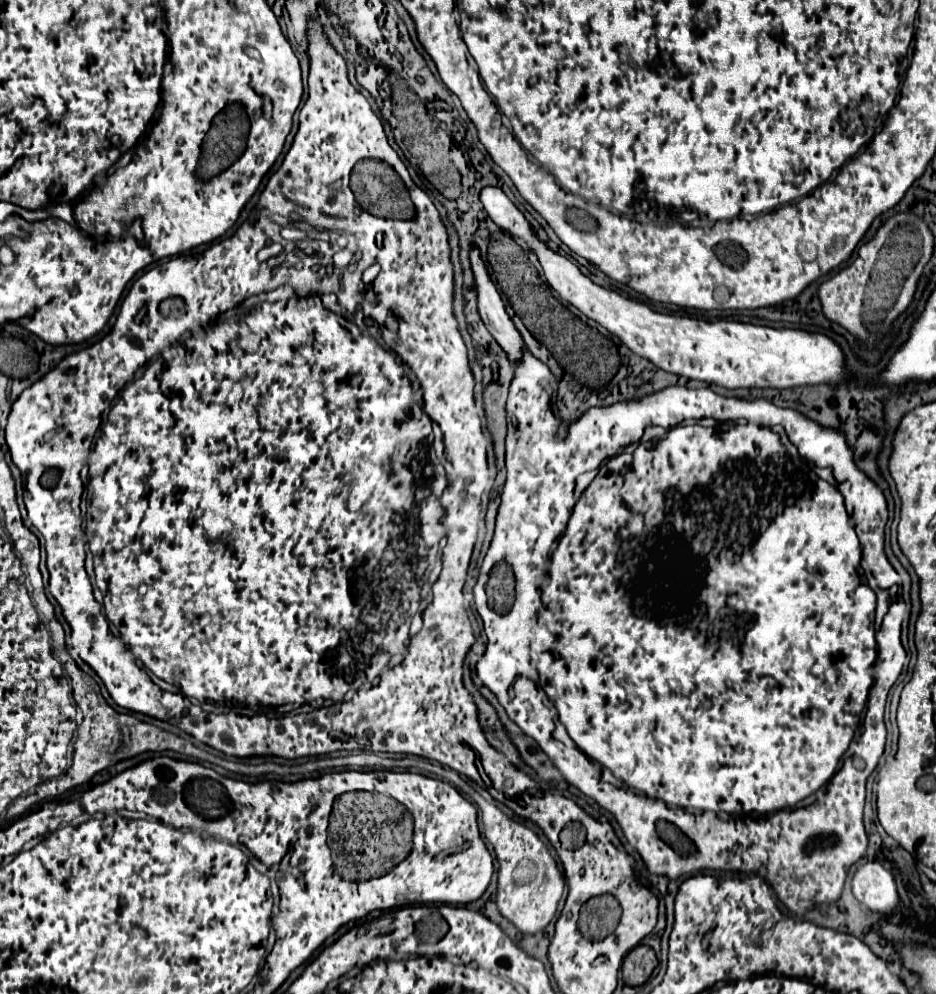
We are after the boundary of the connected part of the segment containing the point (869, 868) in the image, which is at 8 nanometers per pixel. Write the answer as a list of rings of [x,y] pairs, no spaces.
[[[865,862],[857,868],[853,894],[861,904],[879,914],[889,914],[899,902],[893,874],[879,862]]]

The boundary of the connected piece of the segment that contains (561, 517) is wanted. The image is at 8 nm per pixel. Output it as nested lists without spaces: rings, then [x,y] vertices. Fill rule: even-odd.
[[[525,350],[525,354],[523,354],[523,360],[521,360],[521,364],[515,364],[515,366],[513,366],[513,370],[515,370],[515,378],[513,378],[513,382],[511,382],[511,388],[509,388],[509,398],[507,398],[507,416],[509,416],[509,420],[507,420],[507,430],[509,430],[509,432],[507,432],[507,458],[505,458],[505,462],[507,462],[507,482],[505,482],[505,488],[503,488],[503,496],[501,496],[501,508],[499,508],[499,514],[497,514],[497,526],[495,526],[495,536],[493,536],[493,542],[491,542],[491,548],[489,548],[489,558],[499,558],[499,560],[491,560],[491,562],[489,562],[489,564],[485,564],[485,568],[483,568],[483,574],[481,574],[481,578],[479,578],[479,582],[477,582],[477,586],[475,586],[475,606],[477,606],[477,612],[479,612],[479,616],[481,616],[481,618],[483,618],[483,622],[485,622],[485,630],[487,630],[487,637],[488,637],[488,642],[487,642],[487,650],[485,650],[485,654],[483,654],[483,658],[481,658],[481,660],[479,660],[479,662],[477,662],[477,674],[479,674],[479,678],[481,678],[481,680],[483,680],[483,684],[485,684],[485,686],[489,686],[489,688],[491,688],[491,690],[493,690],[493,692],[495,692],[495,694],[497,694],[497,698],[499,698],[499,702],[501,702],[501,706],[503,706],[503,708],[505,708],[505,710],[507,710],[507,714],[509,714],[509,716],[511,716],[511,714],[513,714],[513,710],[514,710],[514,709],[516,709],[516,711],[517,711],[517,712],[516,712],[516,713],[518,713],[518,714],[517,714],[517,715],[518,715],[518,716],[516,716],[516,717],[509,717],[509,718],[510,718],[510,719],[511,719],[511,720],[513,720],[513,721],[514,721],[514,722],[515,722],[515,723],[516,723],[516,724],[517,724],[517,725],[518,725],[518,726],[519,726],[519,728],[520,728],[520,729],[521,729],[521,730],[522,730],[522,731],[523,731],[523,732],[525,732],[525,734],[529,734],[529,736],[533,736],[533,738],[535,738],[535,740],[537,740],[537,742],[539,742],[539,746],[541,746],[541,748],[543,748],[543,750],[545,750],[545,752],[547,752],[547,756],[549,756],[549,758],[551,758],[551,760],[553,760],[553,764],[555,764],[555,766],[557,766],[557,768],[559,768],[559,770],[561,770],[561,774],[563,774],[563,776],[565,776],[565,778],[567,778],[567,780],[569,780],[569,782],[571,782],[571,784],[575,784],[575,786],[577,786],[577,788],[579,788],[579,790],[581,790],[581,792],[583,792],[583,794],[587,794],[587,796],[591,796],[591,798],[593,798],[593,800],[597,800],[597,802],[599,802],[599,804],[601,804],[601,806],[603,806],[603,808],[607,808],[607,810],[609,810],[609,812],[611,812],[611,814],[613,814],[613,816],[615,816],[615,818],[617,818],[617,822],[619,822],[619,824],[621,824],[621,828],[623,828],[623,832],[625,832],[625,836],[627,836],[627,840],[629,840],[629,844],[631,844],[631,846],[635,846],[635,848],[637,848],[637,852],[639,852],[639,854],[641,854],[641,858],[643,858],[643,860],[645,860],[645,864],[647,864],[647,868],[649,868],[649,870],[651,870],[651,872],[653,872],[653,874],[657,874],[657,876],[669,876],[669,878],[679,878],[679,876],[683,876],[683,874],[693,874],[693,872],[699,872],[699,870],[729,870],[729,872],[733,872],[733,874],[739,874],[739,876],[745,876],[745,878],[749,878],[749,876],[751,876],[751,874],[757,874],[757,876],[759,876],[759,878],[763,878],[763,880],[762,880],[762,881],[763,881],[763,882],[762,882],[762,884],[767,884],[767,886],[769,886],[769,888],[771,888],[771,892],[773,892],[773,898],[775,898],[775,900],[777,900],[777,902],[778,902],[778,901],[779,901],[779,900],[781,900],[781,904],[783,904],[783,906],[785,906],[785,908],[787,908],[787,910],[789,910],[789,912],[791,912],[791,914],[793,914],[793,916],[797,916],[797,918],[805,918],[805,912],[807,912],[807,910],[809,910],[809,908],[811,908],[811,906],[813,906],[813,904],[823,904],[823,902],[835,902],[835,900],[839,900],[839,896],[841,896],[841,890],[843,890],[843,882],[845,882],[845,876],[847,876],[847,870],[849,870],[849,868],[851,868],[851,864],[855,864],[855,862],[857,862],[857,860],[859,860],[859,858],[863,858],[863,856],[865,856],[865,850],[867,850],[867,832],[865,832],[865,826],[863,826],[863,804],[865,804],[865,782],[867,782],[867,778],[869,778],[869,774],[871,774],[871,772],[873,772],[873,770],[875,770],[875,766],[877,766],[877,762],[879,762],[879,758],[881,758],[881,754],[883,754],[883,748],[885,748],[885,734],[887,734],[887,732],[885,732],[885,722],[883,722],[883,710],[885,710],[885,700],[887,700],[887,694],[889,694],[889,690],[891,690],[891,686],[893,686],[893,684],[895,684],[895,680],[897,680],[897,678],[899,678],[899,676],[900,676],[900,674],[902,674],[902,673],[903,673],[903,672],[906,672],[906,671],[907,671],[907,669],[908,669],[908,664],[909,664],[909,655],[908,655],[908,653],[907,653],[907,652],[906,652],[906,651],[905,651],[905,649],[904,649],[904,647],[903,647],[903,644],[902,644],[902,642],[901,642],[901,625],[902,625],[902,622],[903,622],[903,619],[904,619],[904,616],[905,616],[905,610],[906,610],[906,608],[904,608],[904,607],[899,607],[899,606],[898,606],[898,605],[895,605],[895,604],[894,604],[894,605],[893,605],[893,603],[891,603],[891,605],[890,605],[890,608],[889,608],[889,611],[888,611],[888,613],[887,613],[887,614],[886,614],[886,615],[885,615],[885,617],[884,617],[884,619],[883,619],[883,622],[882,622],[882,624],[881,624],[881,626],[880,626],[880,628],[879,628],[879,629],[878,629],[878,630],[877,630],[877,632],[876,632],[876,642],[875,642],[875,628],[873,628],[873,622],[875,622],[875,592],[873,592],[873,590],[875,590],[875,586],[877,586],[877,588],[881,588],[881,590],[889,590],[889,588],[891,588],[891,586],[895,586],[895,584],[901,584],[901,578],[899,578],[899,574],[897,574],[897,572],[895,572],[895,570],[893,570],[893,566],[891,566],[891,564],[889,564],[889,560],[887,560],[887,556],[885,556],[885,548],[883,548],[883,546],[885,546],[885,524],[887,524],[887,502],[885,502],[885,496],[883,496],[883,492],[881,492],[881,490],[879,490],[879,488],[877,488],[877,486],[875,486],[875,482],[871,482],[871,480],[869,480],[869,478],[867,478],[867,476],[865,476],[865,474],[863,474],[863,472],[859,472],[859,470],[857,470],[857,466],[855,466],[855,462],[853,462],[853,452],[851,452],[851,450],[849,450],[849,446],[847,446],[847,442],[845,442],[845,436],[843,436],[843,434],[841,434],[841,432],[837,432],[837,430],[831,430],[831,428],[823,428],[823,426],[819,426],[819,424],[815,424],[815,422],[813,422],[813,420],[809,420],[809,418],[805,418],[805,416],[801,416],[801,414],[799,414],[799,412],[793,412],[793,410],[789,410],[789,408],[777,408],[777,406],[775,406],[775,404],[771,404],[771,402],[769,402],[769,400],[763,400],[763,398],[757,398],[757,400],[739,400],[739,398],[725,398],[725,396],[719,396],[719,394],[715,394],[715,392],[713,392],[713,390],[709,390],[709,388],[701,388],[701,390],[689,390],[689,388],[683,388],[683,386],[669,386],[669,388],[665,388],[665,390],[661,390],[661,392],[655,392],[655,394],[649,394],[649,396],[645,396],[645,398],[641,398],[641,400],[633,400],[633,402],[619,402],[619,404],[613,404],[613,406],[605,406],[605,408],[589,408],[589,410],[587,410],[587,412],[585,412],[585,414],[583,414],[583,416],[581,416],[581,418],[579,418],[579,420],[577,420],[577,422],[573,422],[573,424],[571,424],[571,428],[569,428],[569,434],[567,434],[567,438],[559,438],[559,432],[557,432],[557,430],[559,430],[559,424],[561,424],[561,420],[559,420],[559,418],[557,418],[557,416],[559,416],[559,412],[557,412],[557,408],[555,408],[555,406],[553,406],[553,402],[551,402],[551,400],[553,400],[553,396],[555,396],[555,392],[557,392],[557,382],[555,382],[555,376],[553,376],[553,374],[551,374],[551,372],[549,372],[549,368],[547,368],[547,366],[545,366],[545,364],[543,364],[543,362],[539,362],[539,360],[537,360],[537,358],[535,358],[535,356],[533,356],[533,354],[531,354],[531,352],[529,352],[529,350]],[[701,418],[715,418],[715,420],[739,420],[739,418],[745,418],[745,420],[749,420],[749,422],[753,422],[753,424],[745,424],[745,426],[741,426],[741,424],[737,424],[737,422],[721,422],[721,424],[719,424],[719,426],[717,426],[717,428],[703,428],[703,426],[697,426],[697,424],[693,424],[693,426],[685,426],[685,424],[681,424],[681,422],[685,422],[685,420],[701,420]],[[647,424],[655,424],[655,426],[665,426],[665,428],[673,428],[673,426],[675,426],[675,424],[679,424],[679,426],[677,426],[677,428],[673,428],[673,430],[669,430],[669,432],[667,432],[667,434],[665,434],[665,436],[663,436],[663,438],[659,438],[659,440],[657,440],[657,444],[655,444],[655,448],[647,448],[647,446],[645,446],[645,444],[639,444],[639,446],[637,446],[637,450],[635,450],[635,452],[623,452],[623,454],[619,454],[619,452],[621,452],[621,450],[623,450],[623,448],[627,448],[627,446],[629,446],[629,444],[635,444],[635,442],[639,442],[639,440],[641,440],[641,436],[643,436],[643,430],[645,430],[645,426],[647,426]],[[773,426],[783,426],[783,428],[785,428],[785,432],[787,432],[787,436],[789,436],[789,438],[791,438],[791,442],[793,442],[793,444],[795,444],[795,448],[797,448],[797,450],[799,450],[799,454],[801,454],[801,456],[803,456],[803,458],[809,458],[809,460],[811,460],[811,462],[813,462],[813,464],[815,464],[815,466],[819,466],[819,468],[831,468],[831,470],[833,470],[833,476],[835,476],[835,480],[837,480],[837,482],[839,482],[839,484],[841,484],[841,482],[845,482],[845,480],[851,480],[851,482],[853,482],[853,484],[855,484],[855,504],[853,504],[853,514],[851,514],[851,516],[849,516],[849,514],[847,514],[847,510],[845,510],[845,504],[843,504],[843,496],[841,496],[841,494],[839,494],[839,490],[837,490],[837,488],[833,488],[833,486],[831,486],[831,484],[827,484],[827,482],[825,482],[825,480],[821,480],[821,478],[817,478],[817,476],[815,476],[815,474],[813,474],[813,478],[809,478],[809,474],[799,474],[799,472],[797,472],[797,470],[799,470],[799,468],[805,468],[805,464],[803,464],[803,462],[801,462],[801,460],[795,460],[795,458],[791,458],[791,456],[789,456],[789,452],[787,452],[787,450],[785,450],[785,446],[783,446],[783,444],[781,444],[781,440],[779,440],[779,436],[777,436],[777,434],[775,434],[775,432],[773,432],[773,430],[769,430],[769,428],[773,428]],[[597,468],[599,468],[599,474],[597,474],[597,478],[595,478],[595,480],[593,480],[593,482],[591,482],[591,486],[589,486],[589,488],[587,488],[587,490],[585,490],[585,494],[583,494],[583,496],[581,496],[581,500],[579,500],[579,502],[577,502],[577,506],[575,506],[575,508],[573,508],[573,504],[575,504],[575,498],[573,498],[573,486],[575,486],[575,478],[577,478],[577,476],[579,476],[579,474],[583,474],[583,472],[589,472],[589,470],[597,470]],[[717,540],[729,540],[729,544],[733,544],[733,546],[735,546],[735,540],[745,540],[745,542],[751,542],[751,556],[747,556],[747,552],[743,552],[743,554],[741,554],[741,558],[739,558],[739,564],[737,564],[737,560],[735,560],[735,556],[731,556],[731,552],[729,552],[729,550],[733,550],[733,546],[729,546],[729,548],[727,548],[727,546],[725,546],[725,548],[721,548],[721,550],[719,550],[719,554],[717,554]],[[493,562],[505,562],[505,564],[509,564],[509,566],[511,566],[511,570],[513,570],[513,573],[514,573],[514,576],[515,576],[515,580],[516,580],[516,584],[515,584],[515,604],[513,604],[513,608],[511,608],[511,612],[509,612],[509,614],[505,614],[505,616],[499,616],[499,614],[495,614],[495,612],[493,612],[493,610],[489,610],[489,606],[487,606],[487,594],[485,594],[485,582],[487,582],[487,578],[489,578],[489,572],[491,572],[491,568],[493,568]],[[863,708],[865,708],[865,718],[863,718],[863,726],[861,726],[861,736],[859,736],[859,740],[857,740],[857,744],[855,744],[855,752],[853,752],[853,754],[851,754],[851,762],[847,762],[847,760],[845,760],[845,762],[843,762],[843,766],[841,766],[841,770],[839,770],[839,772],[837,772],[837,774],[835,774],[835,770],[837,770],[837,766],[839,766],[839,758],[841,758],[841,756],[843,756],[843,752],[845,752],[845,750],[847,750],[847,748],[849,748],[849,744],[851,744],[851,740],[853,740],[853,734],[855,734],[855,730],[857,730],[857,728],[859,728],[859,724],[861,724],[861,710],[863,710]],[[559,720],[561,720],[561,722],[563,722],[563,724],[565,724],[565,728],[567,728],[567,732],[569,732],[569,736],[571,736],[571,738],[573,738],[573,742],[569,742],[569,744],[563,744],[563,742],[559,742],[559,740],[555,740],[555,738],[553,738],[553,732],[555,732],[555,728],[557,728],[557,726],[561,726],[561,722],[559,722]],[[575,744],[577,744],[577,746],[579,746],[579,748],[581,748],[581,750],[583,750],[583,752],[585,752],[585,754],[587,754],[587,756],[589,756],[589,758],[591,758],[591,760],[595,760],[595,762],[599,762],[599,764],[601,764],[601,766],[603,766],[603,768],[611,768],[611,770],[613,770],[613,774],[615,774],[615,778],[619,778],[619,780],[623,780],[623,782],[625,782],[625,784],[627,784],[627,786],[629,786],[629,788],[625,788],[625,786],[621,786],[621,788],[619,788],[619,786],[613,786],[613,784],[607,784],[607,782],[601,782],[601,774],[603,774],[603,770],[601,770],[601,768],[597,768],[597,766],[595,766],[595,764],[593,764],[593,762],[591,762],[591,760],[583,760],[583,752],[579,752],[579,748],[575,748]],[[855,758],[861,758],[861,760],[863,760],[863,762],[865,762],[865,766],[863,766],[863,768],[861,768],[861,770],[857,770],[857,768],[855,768],[855,766],[853,766],[853,760],[855,760]],[[823,784],[827,784],[827,788],[825,788],[825,796],[823,796],[823,798],[821,798],[821,800],[819,800],[819,802],[815,802],[815,804],[811,804],[811,806],[803,806],[803,808],[789,808],[789,806],[795,806],[795,804],[797,804],[797,802],[799,802],[799,800],[803,800],[803,798],[807,798],[807,796],[809,796],[809,794],[813,794],[813,792],[815,792],[815,790],[819,790],[819,788],[821,788],[821,786],[823,786]],[[682,808],[687,808],[687,810],[709,810],[709,812],[727,812],[727,814],[731,814],[731,816],[743,816],[743,814],[753,814],[753,812],[757,812],[757,814],[771,814],[771,816],[761,816],[761,818],[749,818],[749,817],[732,817],[732,818],[731,818],[731,819],[729,819],[729,820],[724,820],[724,819],[723,819],[723,818],[719,818],[719,816],[718,816],[718,815],[716,815],[716,814],[713,814],[713,813],[710,813],[710,816],[709,816],[709,818],[708,818],[708,812],[704,812],[704,813],[702,813],[702,814],[695,814],[695,812],[688,812],[688,811],[687,811],[687,810],[685,810],[685,809],[682,809]],[[657,820],[667,820],[667,822],[670,822],[670,823],[673,823],[673,824],[674,824],[674,825],[676,825],[676,826],[677,826],[677,827],[679,827],[679,828],[680,828],[680,830],[681,830],[681,831],[682,831],[682,832],[683,832],[683,833],[684,833],[684,834],[685,834],[685,835],[686,835],[686,836],[687,836],[687,837],[688,837],[688,838],[689,838],[689,839],[690,839],[690,840],[691,840],[691,842],[693,842],[693,843],[694,843],[694,845],[695,845],[695,854],[687,854],[687,856],[681,856],[681,854],[677,854],[677,852],[675,852],[675,850],[673,850],[673,848],[671,848],[671,846],[669,846],[669,844],[665,844],[665,842],[663,842],[663,840],[661,840],[661,838],[659,838],[659,836],[657,836],[657,832],[655,832],[655,822],[657,822]]]

